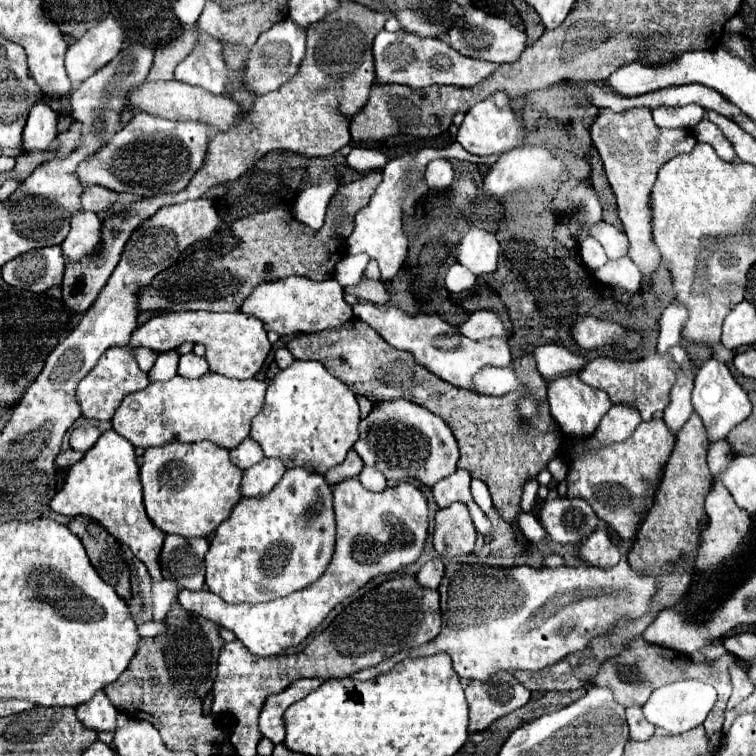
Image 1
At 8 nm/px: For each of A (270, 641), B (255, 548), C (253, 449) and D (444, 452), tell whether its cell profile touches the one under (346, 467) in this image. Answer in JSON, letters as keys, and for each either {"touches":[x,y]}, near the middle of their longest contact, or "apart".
{"A":{"touches":[344,480]},"B":{"touches":[326,481]},"C":"apart","D":{"touches":[359,456]}}

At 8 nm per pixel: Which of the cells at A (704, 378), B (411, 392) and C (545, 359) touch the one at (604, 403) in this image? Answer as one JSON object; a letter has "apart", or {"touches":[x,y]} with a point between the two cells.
{"A":"apart","B":{"touches":[549,409]},"C":{"touches":[562,375]}}

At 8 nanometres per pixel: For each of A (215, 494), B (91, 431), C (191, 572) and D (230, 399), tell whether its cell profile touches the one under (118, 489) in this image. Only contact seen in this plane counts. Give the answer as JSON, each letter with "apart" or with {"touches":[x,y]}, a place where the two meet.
{"A":{"touches":[144,506]},"B":{"touches":[95,443]},"C":{"touches":[157,557]},"D":{"touches":[123,437]}}

